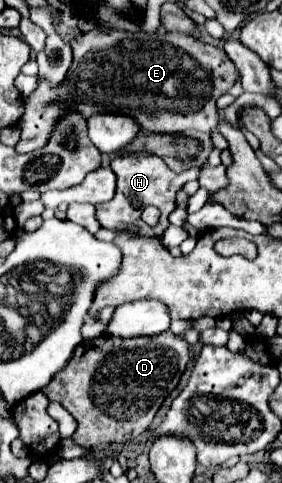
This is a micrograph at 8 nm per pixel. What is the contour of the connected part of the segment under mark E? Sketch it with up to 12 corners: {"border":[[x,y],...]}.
{"border":[[186,33],[70,41],[56,87],[24,99],[18,153],[66,109],[152,133],[212,133],[238,81]]}

